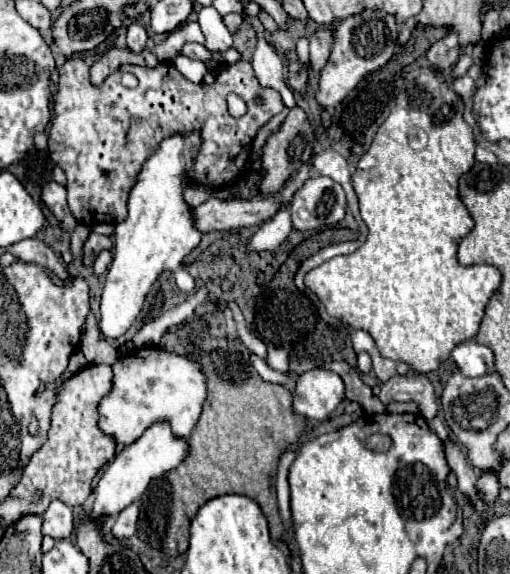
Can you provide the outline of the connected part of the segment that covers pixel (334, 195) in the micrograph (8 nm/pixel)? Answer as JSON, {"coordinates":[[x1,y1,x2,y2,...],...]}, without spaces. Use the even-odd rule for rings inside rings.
{"coordinates":[[311,177,293,195,291,217,295,231,327,229,343,221,345,217,345,193,339,183,329,177]]}

